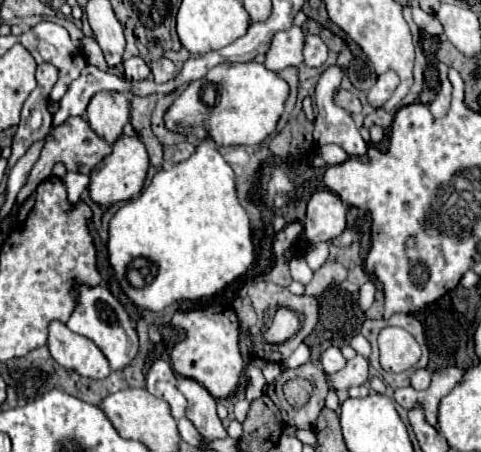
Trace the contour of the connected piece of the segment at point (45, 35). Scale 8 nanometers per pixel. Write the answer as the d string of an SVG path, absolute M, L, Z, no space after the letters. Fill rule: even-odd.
M39 22L27 32L27 38L31 40L27 40L25 46L31 48L31 54L37 58L37 62L49 62L57 66L59 78L51 90L51 102L59 102L69 84L87 66L83 52L73 46L67 30L55 22ZM39 42L45 42L45 46L39 48Z

